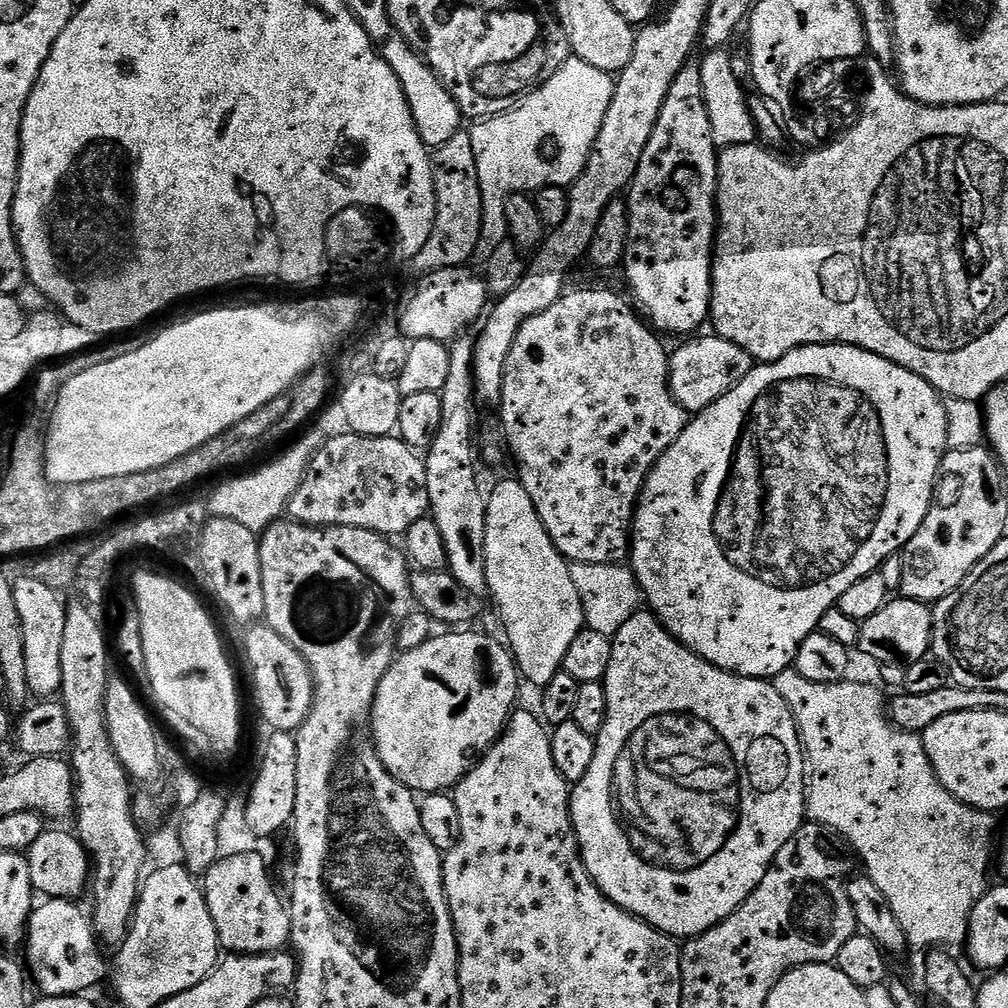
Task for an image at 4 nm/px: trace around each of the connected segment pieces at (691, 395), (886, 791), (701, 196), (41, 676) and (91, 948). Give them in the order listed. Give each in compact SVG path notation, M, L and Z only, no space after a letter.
M715 334L704 335L677 343L680 345L671 349L668 357L668 389L672 391L672 397L690 414L706 410L714 402L718 402L718 398L725 396L738 382L742 382L742 378L746 378L746 374L754 366L752 356L746 354L742 346L734 346L734 342Z
M795 670L778 674L774 678L774 683L778 694L784 699L786 706L796 720L796 729L800 731L800 742L804 745L806 760L810 765L810 783L806 788L807 815L815 823L827 826L837 837L843 838L845 841L848 839L852 843L853 850L860 855L860 860L864 863L863 871L872 879L874 886L878 886L878 890L882 890L886 902L890 902L891 908L894 909L894 914L898 918L899 924L902 925L902 930L906 930L909 949L936 950L941 946L952 946L948 944L963 945L968 939L970 914L976 903L982 899L990 887L988 871L994 868L994 849L997 847L997 817L991 812L984 812L980 808L975 808L958 798L954 798L954 794L950 794L950 790L946 790L946 786L942 786L938 774L932 769L932 763L924 749L923 739L915 732L903 732L888 719L886 696L883 696L874 685L859 684L855 678L849 678L837 684L810 682L806 678L802 678L802 674L798 674Z
M689 62L677 75L662 102L657 124L626 192L629 238L622 271L632 291L631 299L639 305L639 315L657 333L673 332L680 336L676 338L684 338L699 333L703 329L700 327L709 319L712 307L712 258L718 231L717 179L718 146L712 137L710 114L704 97L704 74L699 63Z
M36 574L13 579L11 586L14 610L18 610L18 618L22 622L22 647L26 650L29 693L36 698L55 697L62 686L62 630L66 630L68 604L59 591L52 589Z
M50 898L42 906L37 905L28 920L26 945L28 944L28 968L43 997L83 995L102 983L108 974L108 964L102 954L102 946L92 925L89 913L73 900Z

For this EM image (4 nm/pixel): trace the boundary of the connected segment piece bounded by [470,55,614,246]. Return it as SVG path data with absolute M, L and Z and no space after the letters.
M569 55L568 61L545 84L532 89L516 107L471 125L478 182L484 199L481 241L485 245L495 245L505 235L504 203L513 192L532 194L548 184L575 183L610 109L613 85L609 73Z

